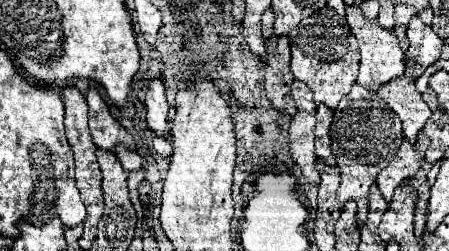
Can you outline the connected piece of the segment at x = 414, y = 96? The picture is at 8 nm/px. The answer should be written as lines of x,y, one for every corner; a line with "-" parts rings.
406,66
406,72
386,84
380,84
378,96
386,100
386,104
400,116
402,128
408,140
416,140
418,132
424,128
430,118
430,108
422,100
422,94
414,86
412,68

